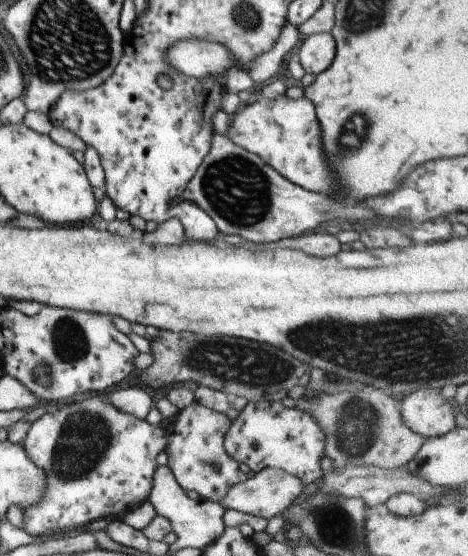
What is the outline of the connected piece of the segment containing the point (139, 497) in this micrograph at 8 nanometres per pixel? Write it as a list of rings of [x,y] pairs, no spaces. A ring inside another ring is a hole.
[[[102,392],[76,397],[73,402],[35,420],[21,444],[26,457],[46,475],[44,496],[22,511],[22,530],[28,535],[40,536],[46,531],[71,529],[94,519],[109,517],[122,520],[131,509],[146,501],[151,489],[153,470],[157,466],[155,460],[158,453],[164,450],[166,441],[162,429],[119,412],[107,400],[107,394]]]

